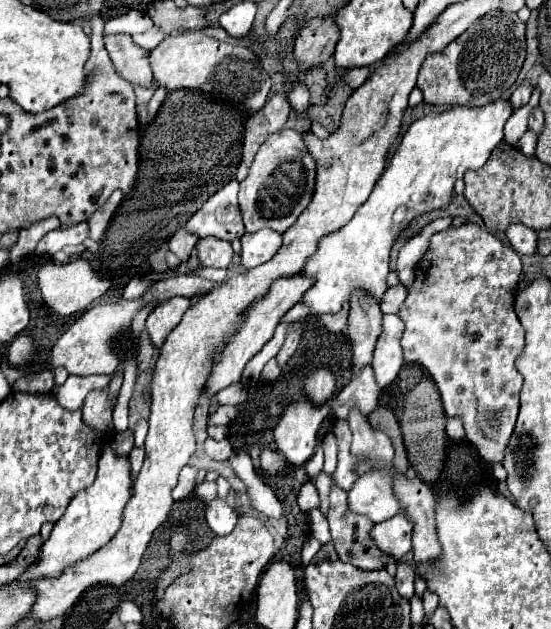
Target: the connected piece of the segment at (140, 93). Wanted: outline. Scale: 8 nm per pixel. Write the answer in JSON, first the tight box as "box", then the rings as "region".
{"box":[134,83,156,113],"region":[[[152,83],[148,89],[142,89],[142,87],[134,87],[136,89],[136,111],[140,113],[140,107],[146,105],[150,101],[150,97],[154,95],[156,91],[156,83]]]}

